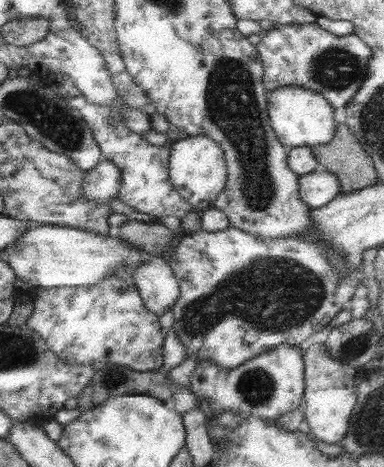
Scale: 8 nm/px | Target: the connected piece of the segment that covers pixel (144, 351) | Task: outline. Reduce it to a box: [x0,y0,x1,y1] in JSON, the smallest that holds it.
[24,270,164,372]

